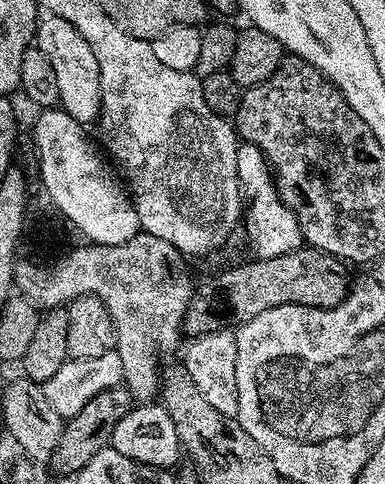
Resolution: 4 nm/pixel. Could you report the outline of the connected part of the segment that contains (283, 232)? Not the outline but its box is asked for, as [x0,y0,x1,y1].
[237,142,304,258]

